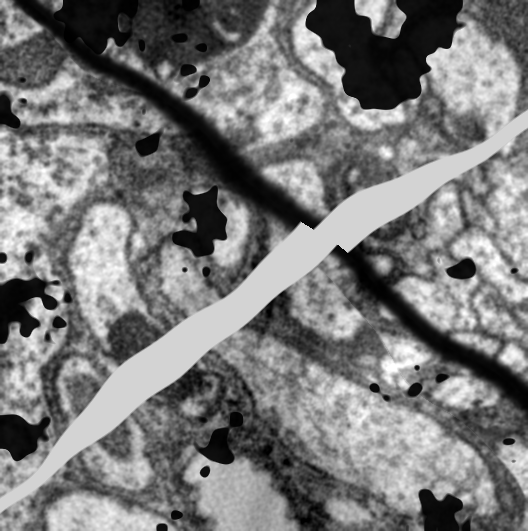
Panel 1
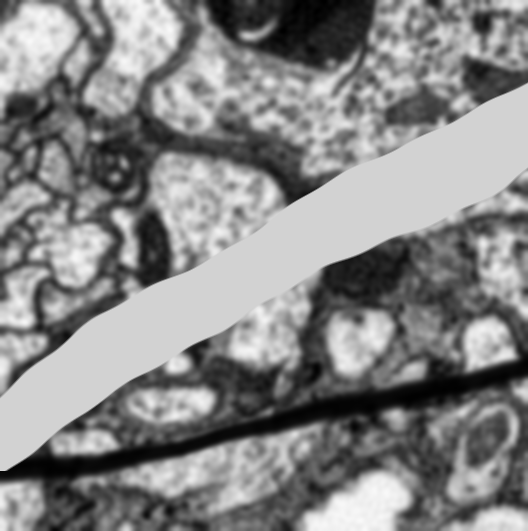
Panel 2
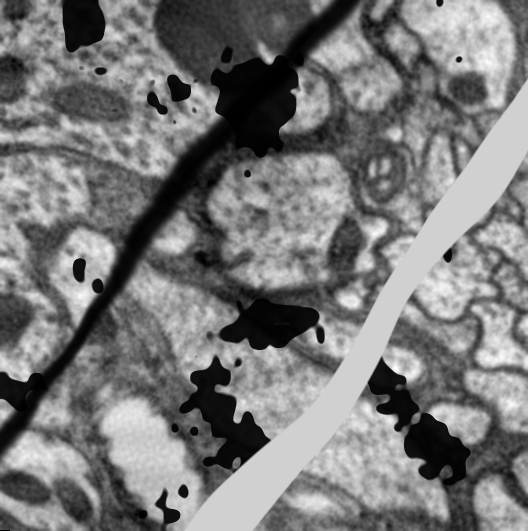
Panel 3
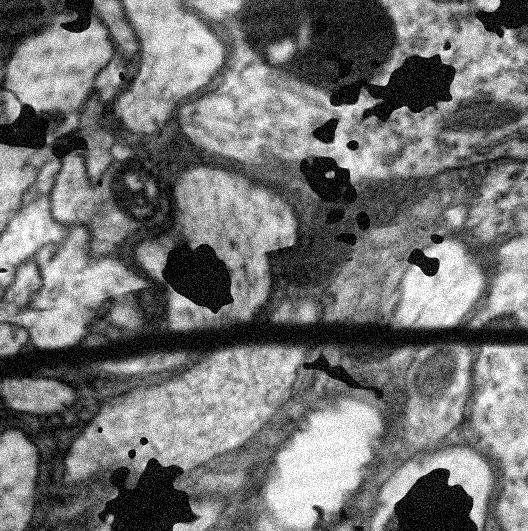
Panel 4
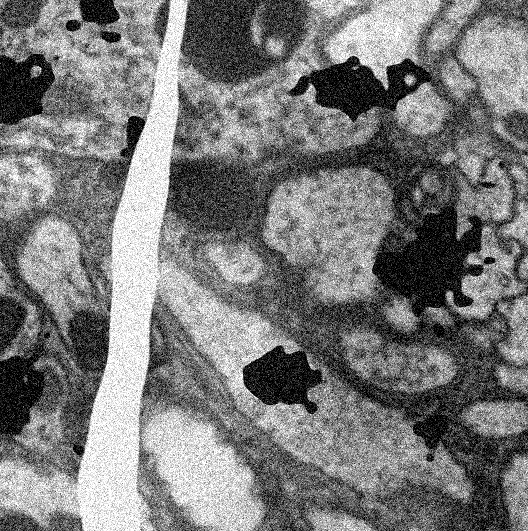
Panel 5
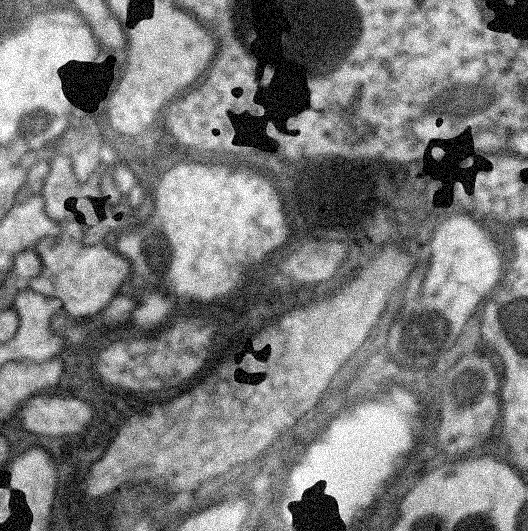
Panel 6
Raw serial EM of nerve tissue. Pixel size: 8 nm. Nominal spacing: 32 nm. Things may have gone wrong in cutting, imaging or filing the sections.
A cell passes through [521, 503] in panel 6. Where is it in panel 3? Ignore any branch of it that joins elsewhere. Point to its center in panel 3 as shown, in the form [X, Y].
[28, 471]

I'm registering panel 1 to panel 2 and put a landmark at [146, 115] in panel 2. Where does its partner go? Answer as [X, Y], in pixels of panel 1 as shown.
[327, 122]

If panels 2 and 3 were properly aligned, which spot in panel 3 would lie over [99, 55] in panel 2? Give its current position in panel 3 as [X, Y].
[378, 40]

